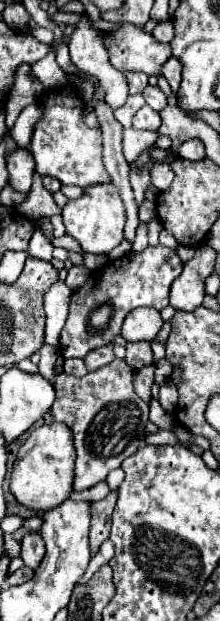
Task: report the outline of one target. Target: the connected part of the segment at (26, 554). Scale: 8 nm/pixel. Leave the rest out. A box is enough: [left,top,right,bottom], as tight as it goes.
[21,533,45,569]

